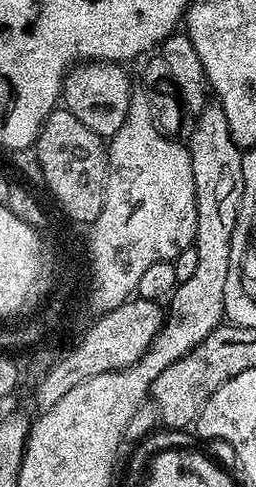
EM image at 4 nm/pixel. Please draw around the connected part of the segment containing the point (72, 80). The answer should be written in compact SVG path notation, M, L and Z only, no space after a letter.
M84 62L76 64L67 71L67 77L63 79L62 105L89 132L97 132L97 136L109 140L125 124L125 116L129 112L131 95L131 78L126 74L124 67L118 62Z

